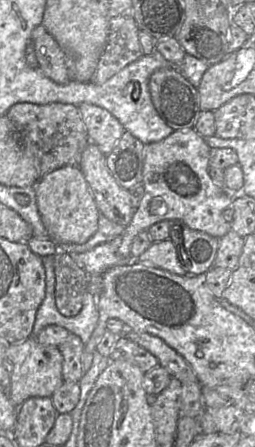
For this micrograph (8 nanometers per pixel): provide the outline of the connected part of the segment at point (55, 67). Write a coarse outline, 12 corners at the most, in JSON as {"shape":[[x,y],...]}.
{"shape":[[42,24],[30,41],[42,73],[70,82],[65,53]]}

